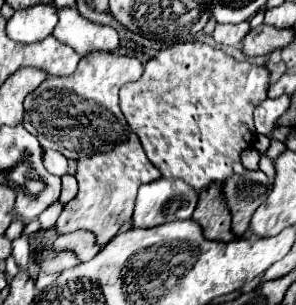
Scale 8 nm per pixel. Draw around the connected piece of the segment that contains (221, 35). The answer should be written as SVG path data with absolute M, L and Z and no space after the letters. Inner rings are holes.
M249 22L243 24L217 24L213 38L219 44L227 44L227 46L239 46L241 38L249 32Z

